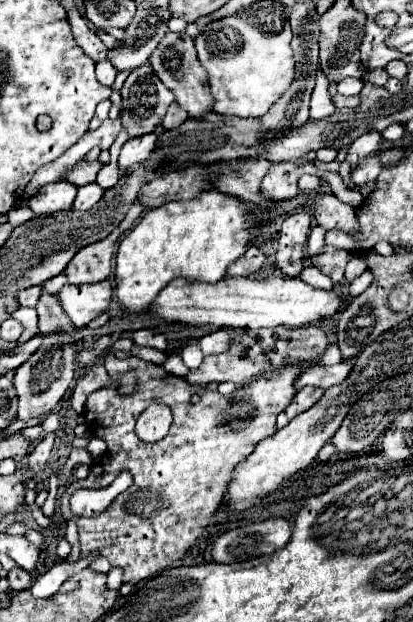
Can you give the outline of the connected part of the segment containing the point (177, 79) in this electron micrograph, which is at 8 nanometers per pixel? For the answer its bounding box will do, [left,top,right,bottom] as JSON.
[149,32,215,118]

